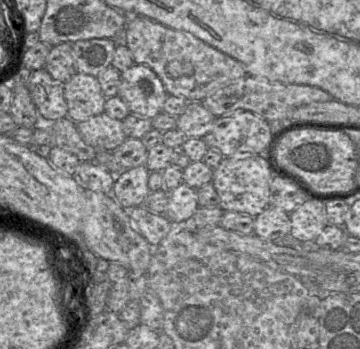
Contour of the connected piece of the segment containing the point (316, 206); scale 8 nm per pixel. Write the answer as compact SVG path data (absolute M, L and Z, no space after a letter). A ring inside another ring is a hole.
M307 200L289 216L291 222L289 239L299 244L312 244L329 224L325 203L318 200Z

